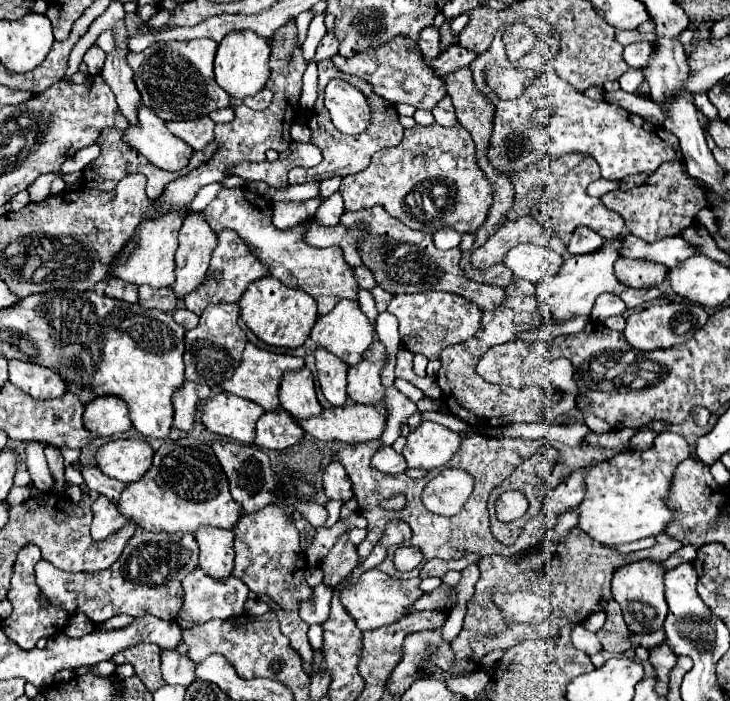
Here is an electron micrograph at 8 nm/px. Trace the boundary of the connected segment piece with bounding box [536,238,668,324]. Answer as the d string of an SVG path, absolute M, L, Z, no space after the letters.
M614 238L610 242L604 242L604 248L600 252L592 252L588 256L572 256L564 262L562 270L554 276L544 278L538 284L536 296L538 296L538 310L546 318L548 324L558 324L562 320L570 320L576 316L590 316L594 302L600 294L616 294L626 302L626 308L640 306L642 302L648 302L652 298L668 298L659 288L647 289L628 288L626 284L620 284L620 280L614 274L614 264L620 260L620 238Z

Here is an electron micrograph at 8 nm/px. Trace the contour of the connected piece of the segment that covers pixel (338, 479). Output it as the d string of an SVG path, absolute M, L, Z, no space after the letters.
M330 462L324 468L324 492L330 500L350 500L352 498L352 482L348 480L348 472L340 462Z

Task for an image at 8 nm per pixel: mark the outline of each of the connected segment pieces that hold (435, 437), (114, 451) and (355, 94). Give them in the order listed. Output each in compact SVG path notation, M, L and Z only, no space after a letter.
M422 422L408 434L408 444L402 452L408 468L432 470L446 466L460 450L462 436L436 422Z
M114 440L96 450L96 466L126 484L140 480L152 464L154 450L144 440Z
M330 80L326 86L324 104L334 126L342 134L362 134L371 120L368 98L346 80Z

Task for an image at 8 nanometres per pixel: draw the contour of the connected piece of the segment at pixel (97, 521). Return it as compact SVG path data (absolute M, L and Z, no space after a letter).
M98 496L96 502L92 504L92 538L94 540L104 540L118 528L122 528L128 520L120 514L118 506L112 504L106 496Z

